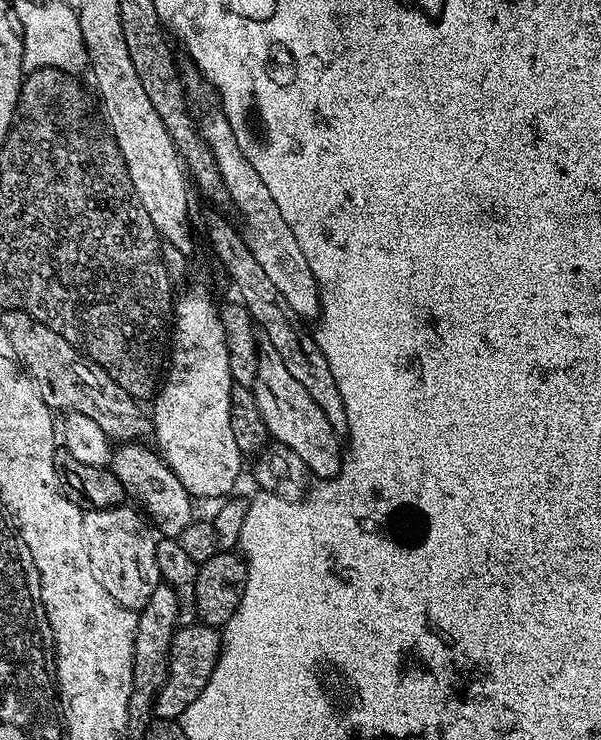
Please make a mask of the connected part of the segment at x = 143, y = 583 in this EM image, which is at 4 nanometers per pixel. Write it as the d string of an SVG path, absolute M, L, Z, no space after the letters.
M135 507L89 508L82 518L82 542L90 554L90 570L98 578L98 586L118 602L118 606L139 613L150 594L162 583L156 553L157 533Z

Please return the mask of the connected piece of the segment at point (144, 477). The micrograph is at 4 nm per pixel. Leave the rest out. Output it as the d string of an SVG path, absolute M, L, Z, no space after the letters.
M138 442L119 445L113 451L110 467L124 485L125 493L139 502L134 501L149 518L157 533L167 539L177 539L194 520L193 497L159 455L153 449L146 450L144 446Z

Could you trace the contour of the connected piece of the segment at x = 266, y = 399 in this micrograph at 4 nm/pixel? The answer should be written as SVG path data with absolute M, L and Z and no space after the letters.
M267 342L260 344L258 370L251 390L258 402L258 414L262 414L262 422L266 422L268 435L275 443L294 450L305 469L316 475L317 481L330 480L340 473L341 437L330 426L326 414L322 414L322 406L318 406L318 402L314 402L314 398L310 398L304 387L290 375L286 362L278 358L278 350Z

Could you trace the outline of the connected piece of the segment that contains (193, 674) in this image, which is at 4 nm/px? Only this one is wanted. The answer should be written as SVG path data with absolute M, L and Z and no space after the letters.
M195 623L185 628L177 627L174 638L170 642L170 658L168 673L156 695L155 719L179 721L180 715L206 690L206 682L210 682L210 674L214 674L214 666L220 657L222 636L213 625Z

